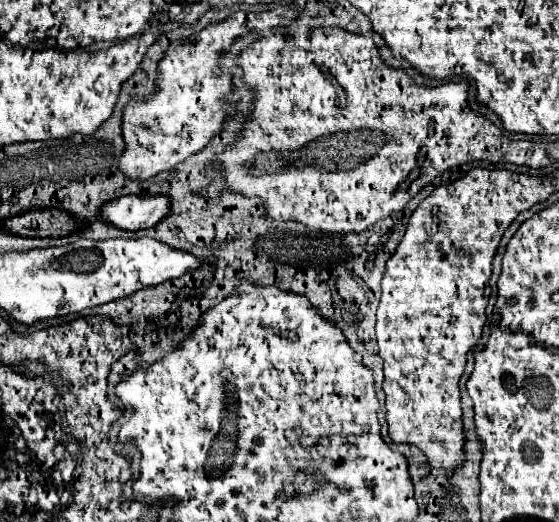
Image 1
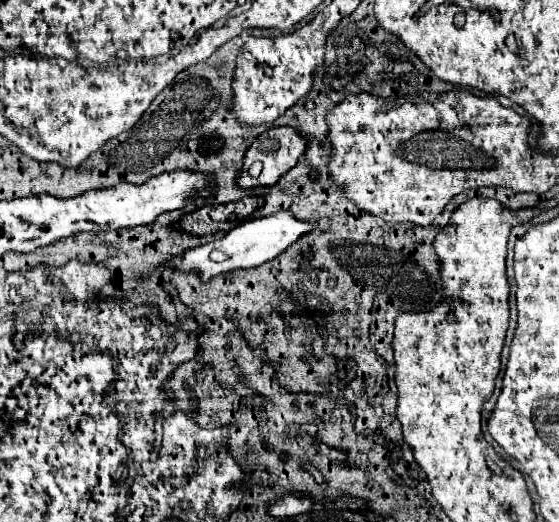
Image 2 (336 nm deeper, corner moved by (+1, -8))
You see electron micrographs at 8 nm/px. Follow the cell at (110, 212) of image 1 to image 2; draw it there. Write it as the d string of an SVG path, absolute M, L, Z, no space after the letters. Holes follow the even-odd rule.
M291 126L269 128L265 130L249 148L245 156L245 166L239 178L241 188L251 186L271 186L297 164L299 156L305 154L307 138L299 134L299 130ZM253 162L263 162L263 170L257 178L249 176L249 168Z

